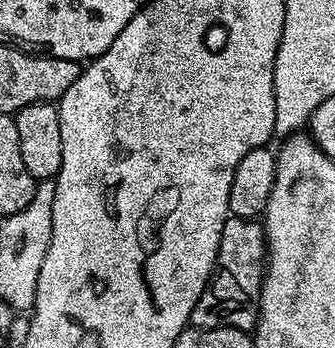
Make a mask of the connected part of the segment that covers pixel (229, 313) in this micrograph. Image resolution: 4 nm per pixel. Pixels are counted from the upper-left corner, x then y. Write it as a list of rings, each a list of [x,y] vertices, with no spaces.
[[[229,216],[221,228],[221,244],[215,261],[215,271],[201,292],[201,300],[191,313],[191,326],[201,328],[237,328],[254,331],[259,319],[259,293],[267,264],[267,235],[262,221]]]

